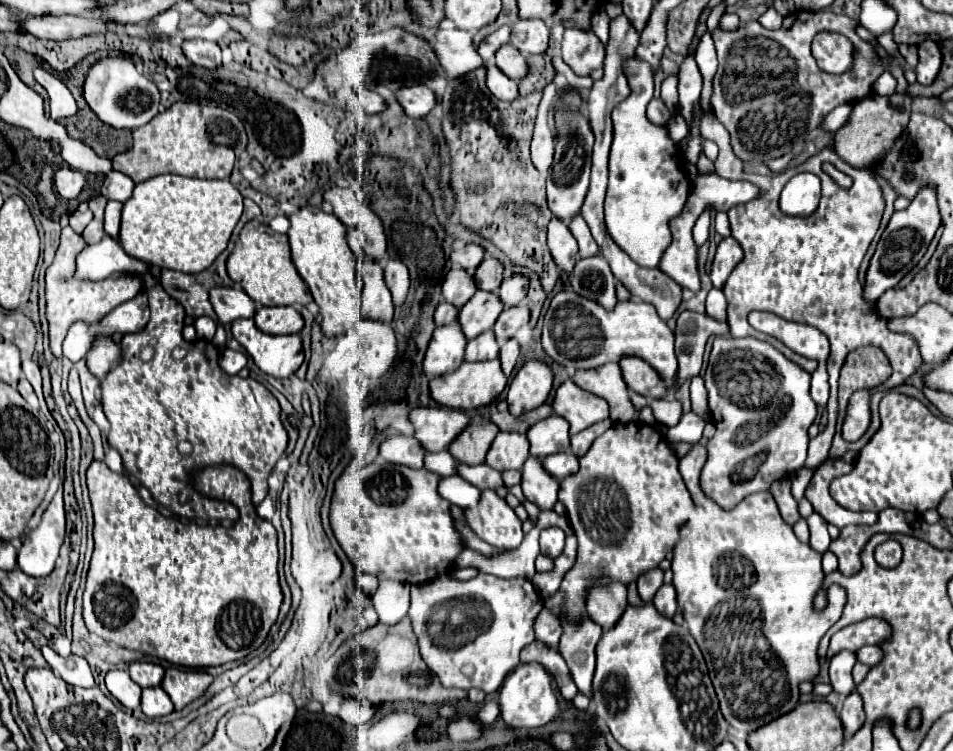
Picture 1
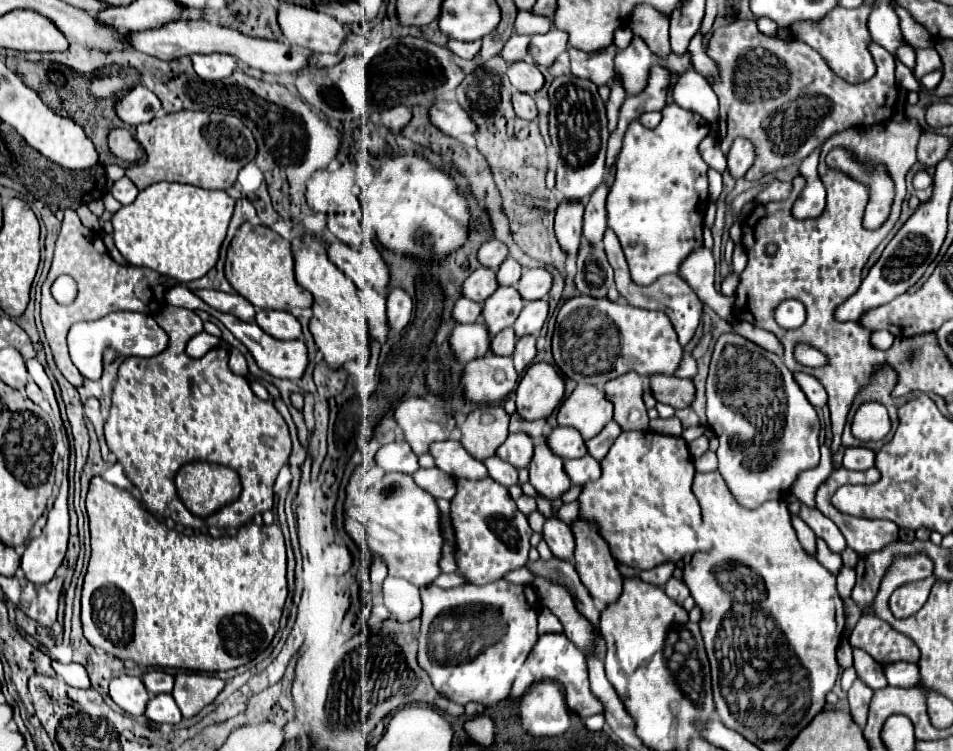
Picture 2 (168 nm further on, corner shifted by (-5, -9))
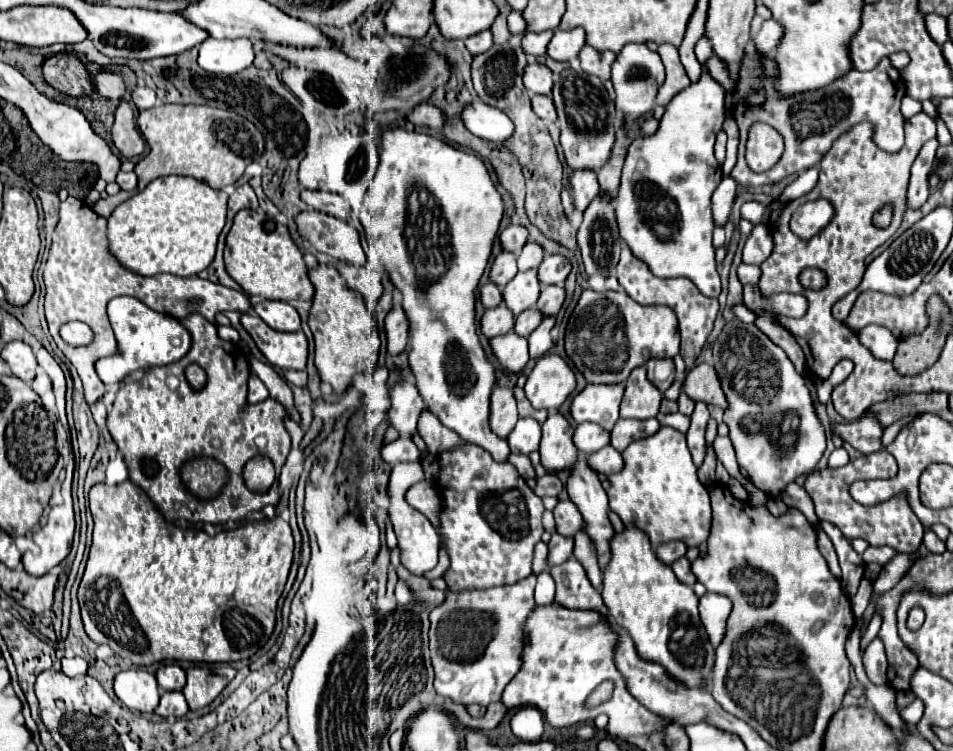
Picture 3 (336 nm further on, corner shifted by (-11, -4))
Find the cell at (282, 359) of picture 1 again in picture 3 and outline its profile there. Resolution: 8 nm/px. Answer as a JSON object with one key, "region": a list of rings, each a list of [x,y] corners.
{"region":[[[244,314],[242,326],[254,338],[266,360],[282,370],[304,370],[308,358],[308,342],[302,330],[276,332],[266,326],[256,314]]]}

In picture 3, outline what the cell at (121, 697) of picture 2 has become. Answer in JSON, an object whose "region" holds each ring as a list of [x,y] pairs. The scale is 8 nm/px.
{"region":[[[142,668],[120,672],[114,678],[114,692],[122,704],[138,712],[154,712],[160,700],[160,690],[154,674]]]}

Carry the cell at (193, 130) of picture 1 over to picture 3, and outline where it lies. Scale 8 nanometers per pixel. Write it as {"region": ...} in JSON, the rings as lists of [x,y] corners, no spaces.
{"region":[[[158,102],[158,106],[140,112],[138,126],[142,126],[142,136],[150,146],[150,152],[136,164],[138,187],[131,192],[121,190],[114,196],[96,200],[92,208],[104,218],[108,218],[120,202],[142,192],[150,180],[170,174],[192,176],[218,190],[232,186],[244,174],[244,168],[258,160],[264,152],[264,138],[252,122],[230,110],[210,108],[208,105]]]}

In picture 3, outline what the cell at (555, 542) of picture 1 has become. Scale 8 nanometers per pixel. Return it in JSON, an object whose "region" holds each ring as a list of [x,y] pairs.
{"region":[[[560,500],[554,508],[556,518],[556,532],[562,536],[574,536],[582,528],[582,514],[578,512],[578,506],[570,500]]]}

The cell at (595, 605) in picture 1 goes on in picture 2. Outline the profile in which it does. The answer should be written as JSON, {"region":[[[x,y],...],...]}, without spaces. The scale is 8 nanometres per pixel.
{"region":[[[580,519],[574,521],[572,533],[574,533],[574,539],[576,539],[574,561],[576,561],[576,571],[580,575],[580,581],[590,591],[594,603],[598,603],[600,609],[614,605],[622,595],[624,581],[622,581],[622,575],[616,567],[616,561],[612,559],[612,555],[608,551],[608,545],[604,543],[604,539],[600,539],[600,535],[596,535],[596,531],[592,531],[592,527],[588,527],[588,523],[580,523]]]}

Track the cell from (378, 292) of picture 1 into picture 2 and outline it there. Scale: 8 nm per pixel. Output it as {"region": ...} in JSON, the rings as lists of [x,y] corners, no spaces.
{"region":[[[334,241],[328,247],[328,255],[330,255],[330,261],[340,271],[344,271],[348,277],[356,279],[356,275],[360,273],[364,279],[368,279],[372,283],[372,287],[378,293],[386,291],[390,273],[388,273],[386,261],[380,257],[380,253],[376,249],[364,253],[364,251],[354,251],[352,247]]]}

